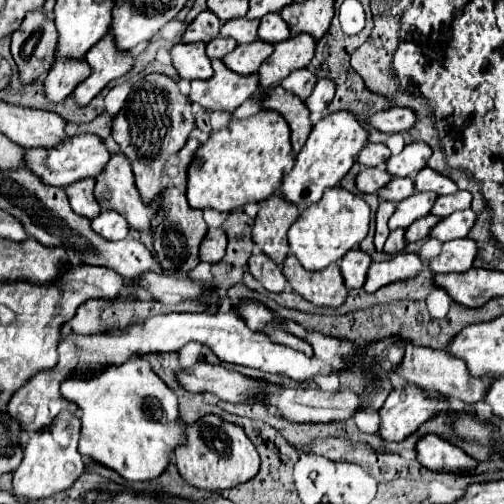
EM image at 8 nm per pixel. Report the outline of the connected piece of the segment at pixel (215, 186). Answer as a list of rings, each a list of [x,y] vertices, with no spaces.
[[[259,111],[247,119],[231,119],[225,129],[209,135],[209,139],[195,151],[187,169],[187,201],[191,209],[215,209],[219,213],[231,213],[245,203],[259,203],[271,197],[281,179],[293,169],[295,157],[289,141],[289,127],[285,119],[275,111]]]

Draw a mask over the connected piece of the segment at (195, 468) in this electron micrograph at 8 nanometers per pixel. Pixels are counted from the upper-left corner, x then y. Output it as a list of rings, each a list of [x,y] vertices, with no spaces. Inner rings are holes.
[[[207,415],[195,425],[187,427],[187,445],[181,445],[179,451],[175,451],[175,465],[189,485],[223,493],[225,489],[233,489],[255,477],[259,471],[259,455],[239,425],[231,425],[215,415]]]

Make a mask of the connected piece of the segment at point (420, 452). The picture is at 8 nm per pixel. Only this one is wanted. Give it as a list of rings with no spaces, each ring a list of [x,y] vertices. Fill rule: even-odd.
[[[427,433],[419,437],[415,449],[417,449],[417,461],[431,471],[471,469],[479,463],[473,457],[469,457],[461,447],[457,447],[455,443],[437,433]]]

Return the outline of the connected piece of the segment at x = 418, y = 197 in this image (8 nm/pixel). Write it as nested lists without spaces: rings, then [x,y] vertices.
[[[415,193],[413,197],[405,199],[403,203],[397,203],[395,213],[389,219],[389,229],[407,229],[413,221],[429,215],[437,195],[435,193]]]

